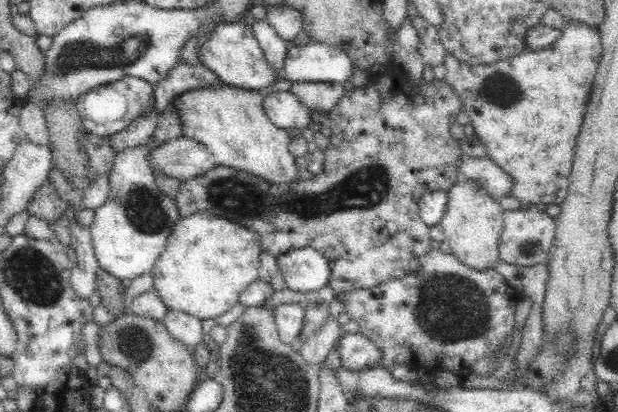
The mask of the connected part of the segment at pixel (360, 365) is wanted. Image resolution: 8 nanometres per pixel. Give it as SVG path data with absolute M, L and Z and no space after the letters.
M358 332L342 333L335 345L343 367L350 371L366 371L382 366L382 352L376 343Z

